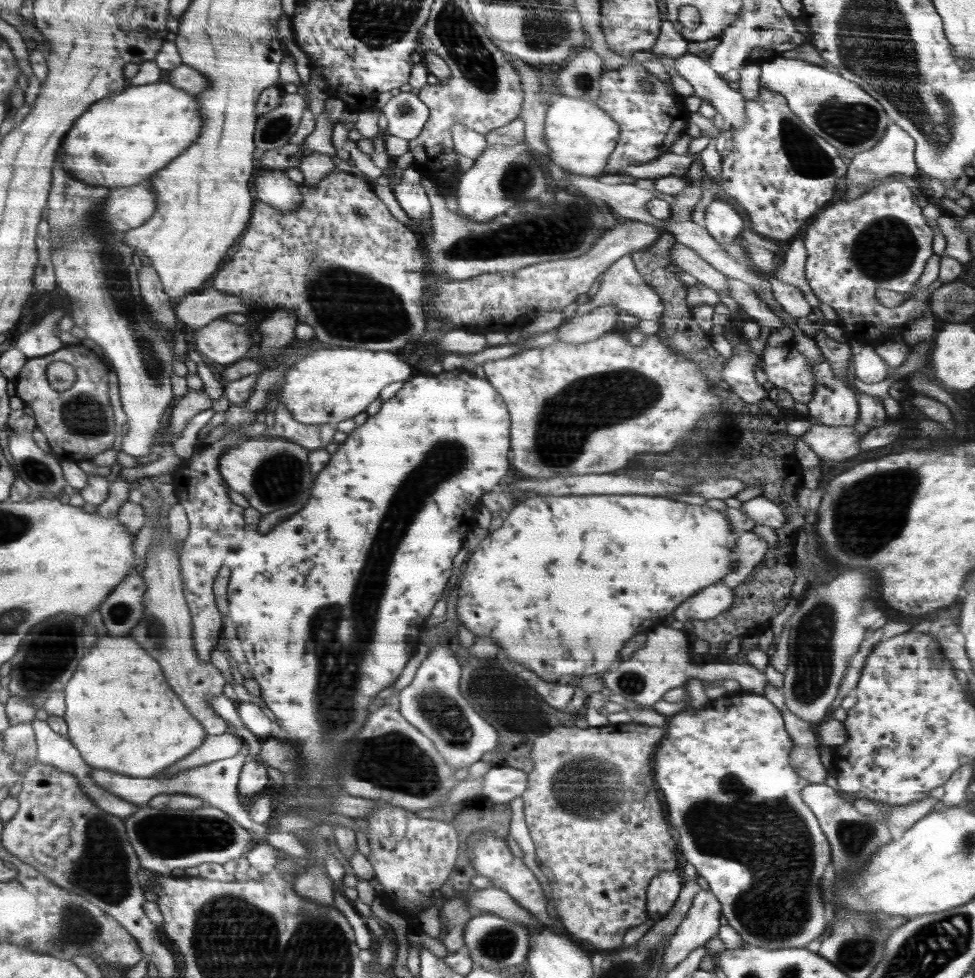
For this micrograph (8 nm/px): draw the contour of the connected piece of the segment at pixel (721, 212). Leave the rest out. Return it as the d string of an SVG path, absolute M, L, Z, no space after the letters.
M726 197L714 199L706 208L705 229L720 246L732 243L744 228L744 216L739 211Z

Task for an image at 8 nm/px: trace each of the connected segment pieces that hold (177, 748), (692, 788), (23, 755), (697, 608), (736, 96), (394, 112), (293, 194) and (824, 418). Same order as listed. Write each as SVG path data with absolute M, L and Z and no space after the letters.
M110 636L110 638L100 640L98 646L84 658L84 664L80 664L80 672L76 672L76 676L68 684L66 692L68 692L68 714L65 714L65 717L68 720L68 724L70 724L69 736L76 743L76 746L81 750L83 758L92 768L110 768L110 770L116 770L116 772L124 772L124 774L130 774L130 776L144 776L144 778L146 776L156 776L156 774L162 774L168 768L172 768L176 762L185 760L186 756L191 756L200 746L204 746L204 742L210 735L207 728L204 727L204 723L192 716L192 712L182 702L182 698L172 690L172 686L170 686L170 682L168 682L168 678L166 678L166 674L162 670L162 664L156 658L152 658L134 638L128 638L128 636Z
M744 691L728 694L718 700L710 701L696 714L676 714L668 722L668 736L664 744L660 744L660 752L656 752L656 782L664 793L665 806L672 821L673 830L680 839L680 848L684 852L686 861L695 866L698 876L702 876L709 884L709 890L716 896L721 905L721 914L744 942L760 948L806 948L812 940L816 940L826 930L826 904L822 898L822 874L824 868L830 864L830 846L827 835L820 830L812 810L803 800L804 788L811 784L808 779L800 777L790 765L790 752L794 748L794 741L786 732L782 713L764 695L756 695Z
M20 723L12 725L5 731L6 748L15 754L18 762L30 760L30 765L35 766L38 760L38 736L33 723Z
M724 583L708 586L696 595L688 599L688 604L682 604L680 608L676 608L673 612L677 621L694 621L712 619L718 616L720 612L724 612L726 608L732 606L734 600L734 591Z
M686 53L675 59L674 67L693 86L694 96L710 102L716 108L716 112L722 116L722 130L726 135L730 130L742 128L744 120L748 122L744 113L744 95L732 89L726 77L720 77L707 60Z
M398 91L381 109L388 122L388 134L409 142L422 132L429 119L428 106L411 91Z
M269 171L257 178L253 186L257 200L278 212L294 212L298 210L298 204L303 204L300 185L290 180L283 171Z
M828 362L812 367L816 388L807 404L810 418L825 426L854 426L859 418L858 393L844 379L836 377Z

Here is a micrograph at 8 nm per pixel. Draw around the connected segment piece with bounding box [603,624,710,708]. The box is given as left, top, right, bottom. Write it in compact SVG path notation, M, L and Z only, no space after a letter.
M665 624L656 625L654 632L648 633L648 640L644 648L636 650L632 658L620 661L615 669L609 670L603 674L606 688L612 692L612 702L618 704L627 704L636 702L650 706L662 700L672 688L676 689L682 686L688 678L698 678L698 680L708 680L710 676L710 666L708 668L698 668L690 664L690 650L688 650L688 640L684 636L684 630L674 630Z

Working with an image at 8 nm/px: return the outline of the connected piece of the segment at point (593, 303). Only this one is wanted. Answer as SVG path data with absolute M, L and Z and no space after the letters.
M632 253L624 255L622 259L612 264L612 267L608 267L608 270L604 272L598 293L590 298L587 303L580 305L575 313L579 317L606 303L614 303L620 307L622 312L637 316L640 320L659 320L662 312L664 312L664 303L660 295L640 277L640 273L636 270L632 260Z

